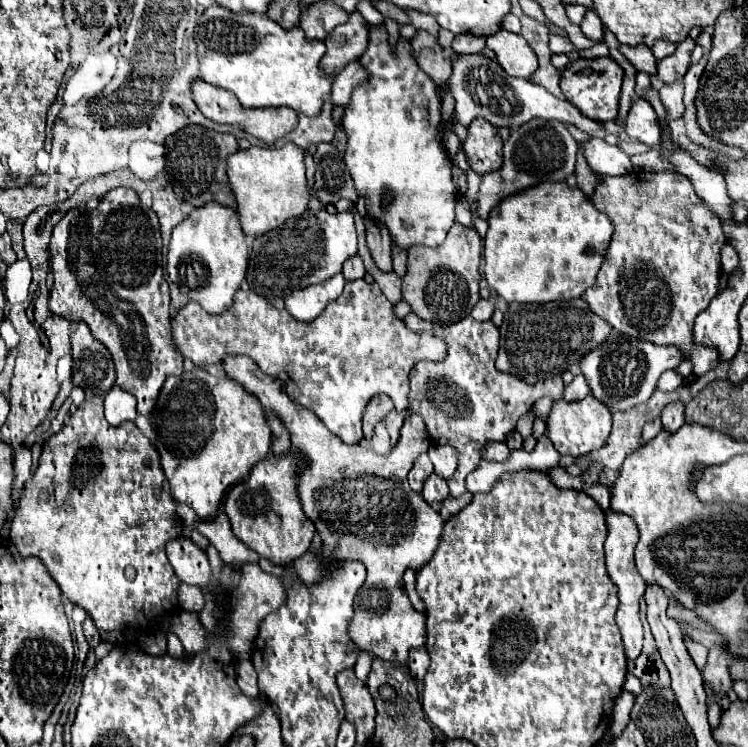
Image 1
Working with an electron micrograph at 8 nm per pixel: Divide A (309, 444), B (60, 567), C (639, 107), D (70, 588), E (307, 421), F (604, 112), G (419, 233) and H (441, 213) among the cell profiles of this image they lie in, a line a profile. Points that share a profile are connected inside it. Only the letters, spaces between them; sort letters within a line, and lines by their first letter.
A E
B D
C
F
G H

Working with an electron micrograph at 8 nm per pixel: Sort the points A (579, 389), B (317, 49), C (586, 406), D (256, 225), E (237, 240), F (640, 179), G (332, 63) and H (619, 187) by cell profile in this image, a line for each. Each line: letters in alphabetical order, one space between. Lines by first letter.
A
B
C
D
E
F H
G

